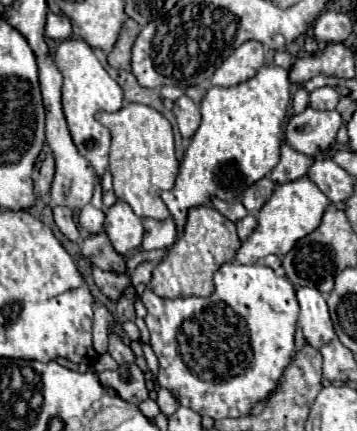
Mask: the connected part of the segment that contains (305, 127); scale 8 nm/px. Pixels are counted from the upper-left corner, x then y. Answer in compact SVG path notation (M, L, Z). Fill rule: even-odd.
M307 106L301 114L293 114L285 122L285 142L307 156L323 154L337 136L341 116L337 110L317 110Z

